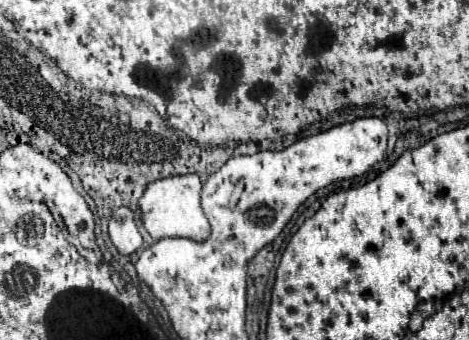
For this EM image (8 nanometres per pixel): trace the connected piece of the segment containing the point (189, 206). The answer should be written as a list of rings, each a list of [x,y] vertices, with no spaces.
[[[173,175],[169,179],[157,179],[145,187],[139,209],[141,223],[153,239],[163,237],[189,237],[195,241],[205,241],[209,237],[209,221],[199,203],[201,179],[197,175]]]

